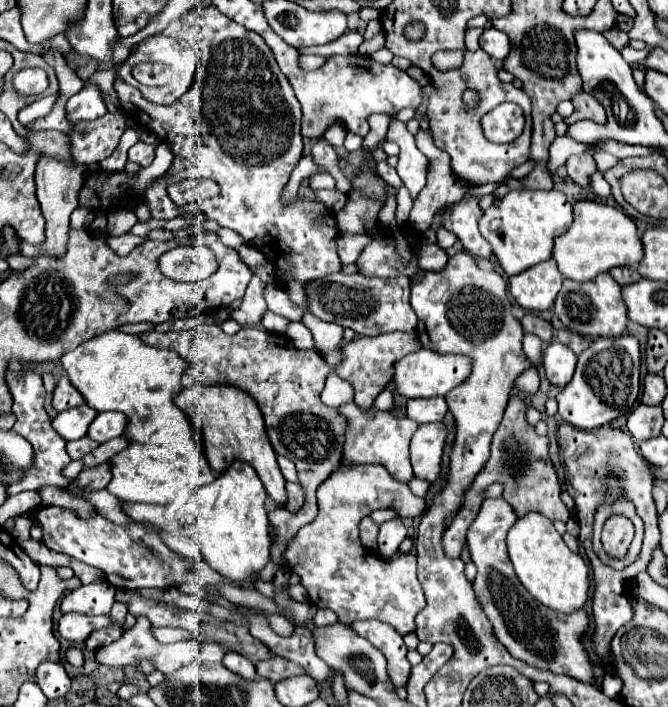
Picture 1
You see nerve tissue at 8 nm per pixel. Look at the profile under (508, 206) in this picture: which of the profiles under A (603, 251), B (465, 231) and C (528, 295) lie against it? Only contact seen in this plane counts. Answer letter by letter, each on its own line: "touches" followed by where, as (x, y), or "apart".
A: touches (563, 232)
B: touches (483, 236)
C: touches (530, 266)

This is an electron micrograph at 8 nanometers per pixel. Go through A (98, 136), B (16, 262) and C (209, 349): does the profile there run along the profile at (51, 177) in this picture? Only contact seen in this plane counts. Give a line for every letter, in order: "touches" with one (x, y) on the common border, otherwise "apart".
A: touches (81, 163)
B: touches (27, 256)
C: apart

